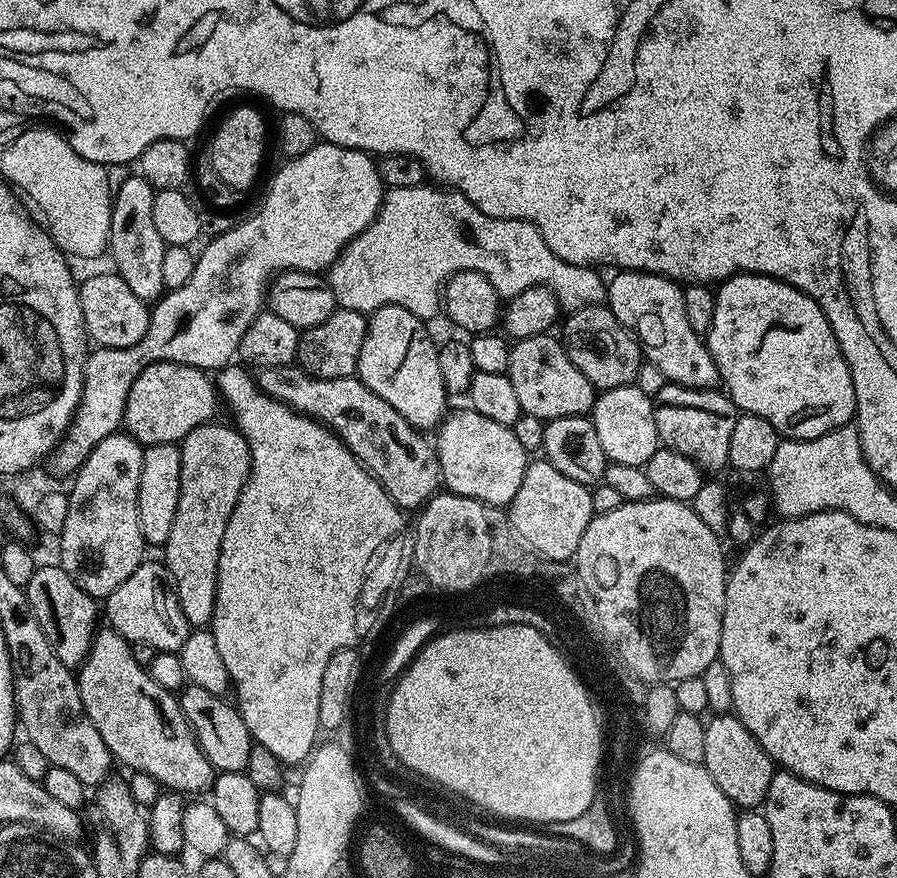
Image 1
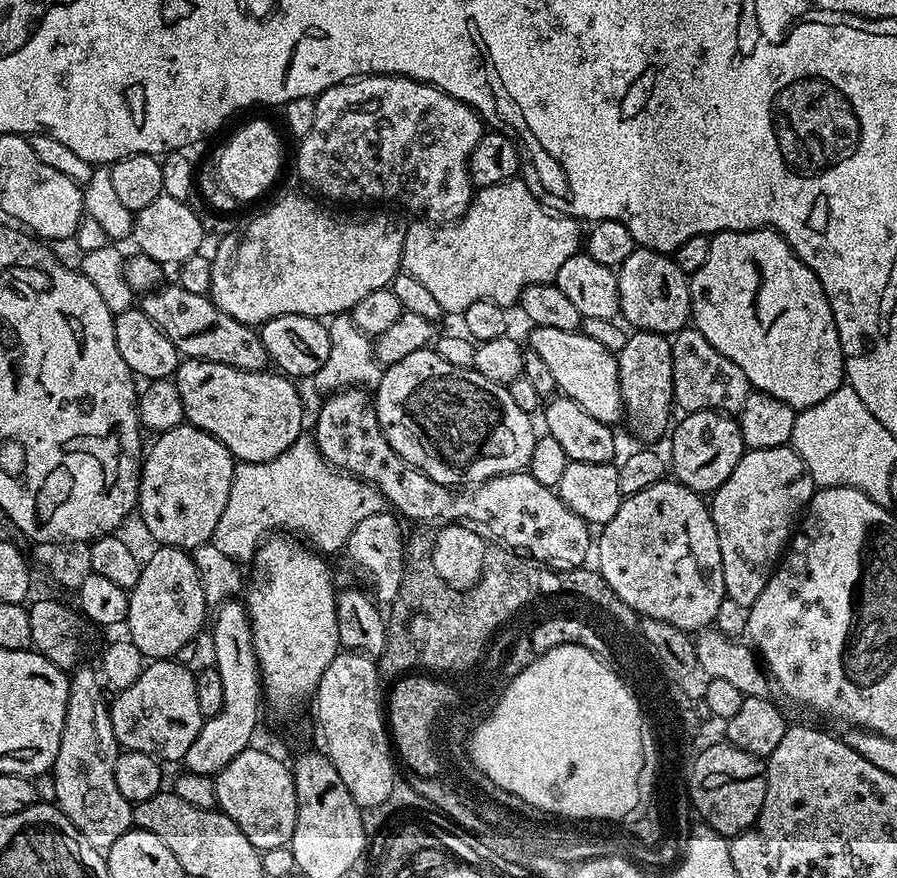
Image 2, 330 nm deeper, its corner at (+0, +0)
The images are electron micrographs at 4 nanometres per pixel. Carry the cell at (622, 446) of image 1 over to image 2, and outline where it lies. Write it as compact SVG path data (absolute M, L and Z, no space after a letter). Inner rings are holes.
M633 331L626 346L616 358L620 397L624 403L623 415L640 442L652 442L670 428L668 419L674 413L674 366L672 365L672 341L662 332Z

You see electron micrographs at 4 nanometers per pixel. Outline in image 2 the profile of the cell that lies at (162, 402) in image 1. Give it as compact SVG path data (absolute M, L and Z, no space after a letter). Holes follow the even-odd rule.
M188 358L176 367L175 382L187 423L206 430L240 462L270 462L305 431L304 404L289 377L276 370L247 372L209 360Z

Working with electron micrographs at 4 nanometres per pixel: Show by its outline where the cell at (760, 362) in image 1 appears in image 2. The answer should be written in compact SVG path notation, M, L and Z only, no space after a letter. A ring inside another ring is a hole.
M756 228L752 232L715 233L710 239L710 255L706 257L706 263L702 266L702 270L691 273L688 289L692 303L690 320L696 331L702 334L702 338L706 338L706 342L710 342L710 346L714 346L714 350L718 350L718 354L730 358L730 362L734 362L734 366L738 366L738 370L742 370L742 374L746 374L749 385L755 391L770 394L799 410L822 402L822 398L830 398L830 394L834 394L834 390L838 390L845 383L842 342L838 338L838 326L834 322L830 302L822 290L822 282L818 282L818 278L814 274L814 270L810 270L810 266L806 266L797 258L792 247L787 244L779 232L770 228Z

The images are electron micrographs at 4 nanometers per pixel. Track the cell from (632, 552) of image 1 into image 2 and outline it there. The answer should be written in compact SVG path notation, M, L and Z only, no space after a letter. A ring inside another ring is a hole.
M662 479L654 486L642 490L638 494L625 496L621 499L620 505L618 506L618 514L614 514L614 518L610 518L610 522L599 529L598 543L594 548L594 564L600 573L603 583L626 606L632 608L638 617L668 622L670 626L678 626L683 632L689 634L696 634L701 630L707 629L716 619L718 606L722 606L722 602L726 599L724 595L724 579L722 578L722 554L718 550L718 534L714 530L714 522L712 521L712 513L709 505L705 501L703 504L700 500L703 500L701 493L692 492L686 485L676 483L675 479Z

